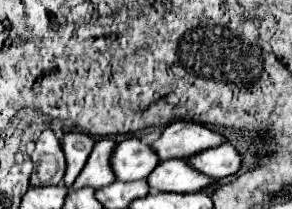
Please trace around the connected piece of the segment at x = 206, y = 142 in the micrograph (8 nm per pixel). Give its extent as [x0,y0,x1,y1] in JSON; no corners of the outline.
[150,122,224,160]

